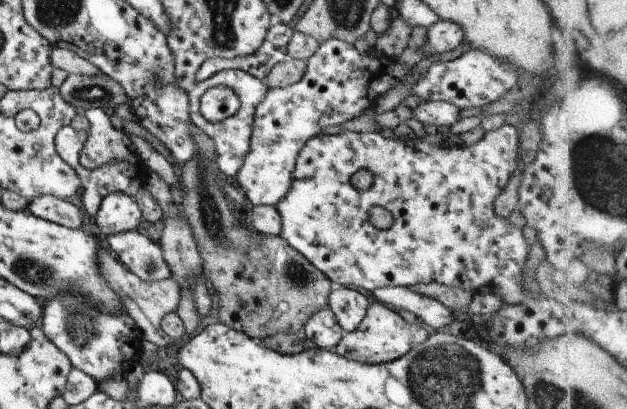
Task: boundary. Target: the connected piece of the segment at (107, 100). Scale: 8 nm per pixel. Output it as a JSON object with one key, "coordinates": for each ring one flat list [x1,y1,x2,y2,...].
{"coordinates":[[104,73,96,76,68,74,59,91,68,105,78,109,99,108,110,113,128,101,120,83]]}

